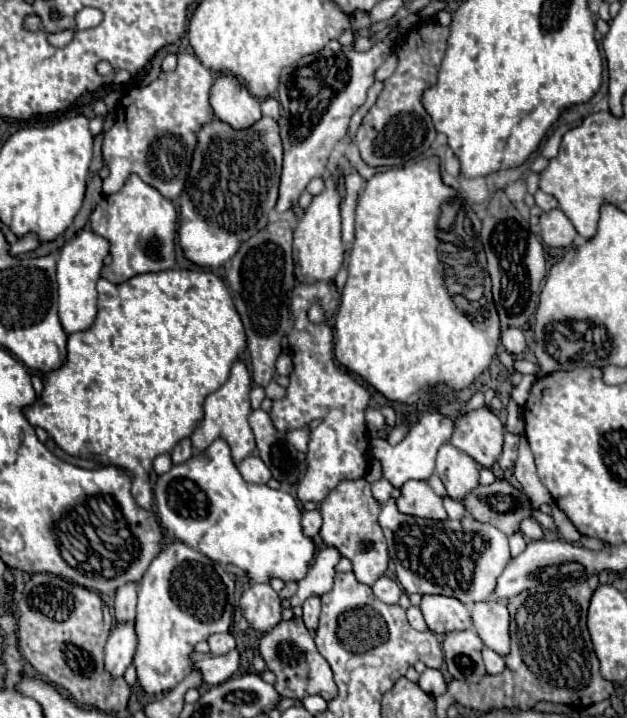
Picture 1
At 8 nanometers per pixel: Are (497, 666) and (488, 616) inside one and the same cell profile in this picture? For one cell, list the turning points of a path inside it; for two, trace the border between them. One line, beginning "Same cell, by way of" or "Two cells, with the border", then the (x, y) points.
Two cells, with the border (484, 646), (487, 646), (489, 647), (489, 649), (495, 651), (495, 653), (499, 653), (499, 655), (504, 656)

